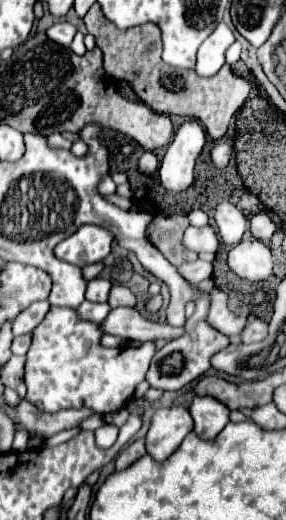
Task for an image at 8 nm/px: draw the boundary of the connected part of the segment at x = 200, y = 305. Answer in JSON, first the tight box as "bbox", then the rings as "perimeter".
{"bbox":[146,294,228,390],"perimeter":[[[202,294],[196,302],[196,310],[194,314],[186,320],[184,324],[184,336],[168,342],[164,348],[160,348],[154,354],[152,366],[148,370],[146,380],[150,382],[152,388],[162,388],[162,390],[180,390],[186,384],[190,384],[192,380],[200,378],[204,372],[210,370],[210,360],[216,352],[220,352],[222,348],[228,346],[228,338],[222,336],[220,332],[214,332],[214,328],[210,328],[206,324],[206,312],[208,312],[208,298],[206,294]]]}

